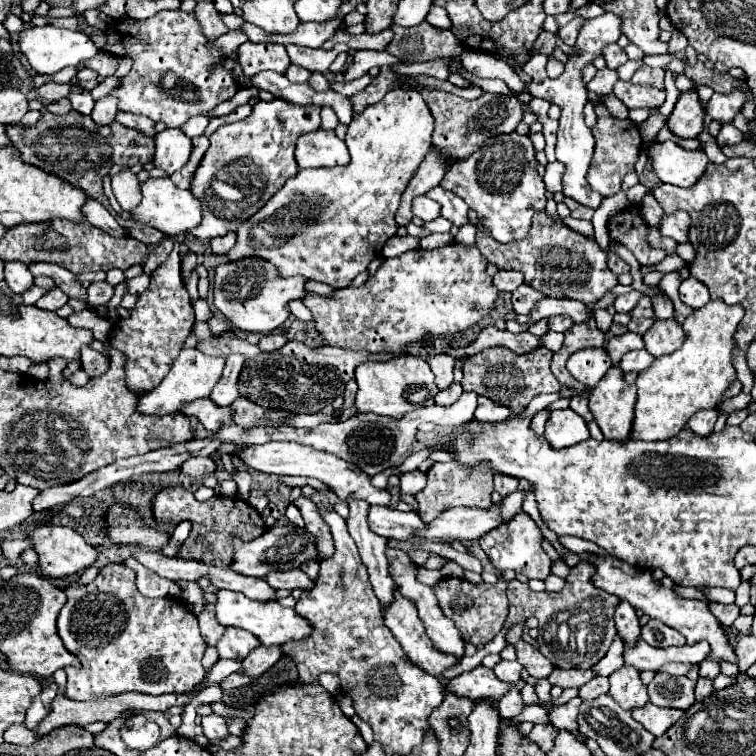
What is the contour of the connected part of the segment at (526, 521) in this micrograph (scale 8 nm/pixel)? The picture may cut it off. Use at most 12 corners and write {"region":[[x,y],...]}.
{"region":[[520,512],[480,538],[494,568],[544,580],[552,562]]}

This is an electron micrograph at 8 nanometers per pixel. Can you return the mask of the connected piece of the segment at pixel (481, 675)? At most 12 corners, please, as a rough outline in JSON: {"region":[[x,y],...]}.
{"region":[[478,666],[456,676],[452,692],[472,700],[508,694],[494,670]]}

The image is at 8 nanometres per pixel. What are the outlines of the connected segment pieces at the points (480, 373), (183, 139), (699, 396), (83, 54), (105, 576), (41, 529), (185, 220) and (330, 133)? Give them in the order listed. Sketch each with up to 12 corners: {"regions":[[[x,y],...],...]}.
{"regions":[[[488,348],[466,360],[462,386],[514,414],[560,392],[552,352]],[[180,128],[154,136],[152,164],[168,174],[192,154],[192,140]],[[710,300],[636,378],[634,440],[676,436],[736,380],[742,306]],[[24,28],[22,54],[38,74],[56,74],[98,54],[78,30]],[[106,564],[70,582],[70,700],[192,692],[206,642],[184,602]],[[68,526],[26,530],[44,576],[64,578],[98,552]],[[170,178],[140,184],[132,210],[166,236],[202,222],[200,200]],[[334,130],[296,142],[300,168],[344,166],[348,148]]]}

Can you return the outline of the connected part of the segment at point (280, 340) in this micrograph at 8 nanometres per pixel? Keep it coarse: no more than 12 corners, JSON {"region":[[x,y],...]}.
{"region":[[262,336],[258,348],[262,352],[282,348],[284,336]]}

